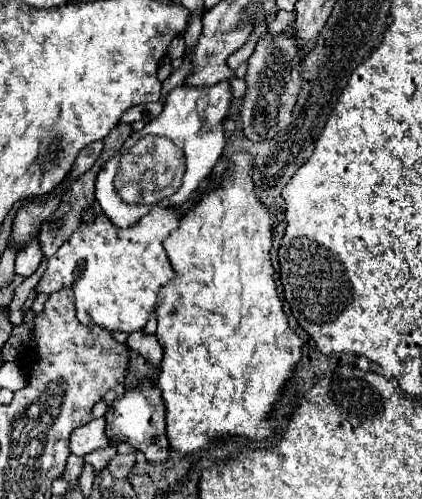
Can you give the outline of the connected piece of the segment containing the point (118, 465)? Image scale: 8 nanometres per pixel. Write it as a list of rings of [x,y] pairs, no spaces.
[[[134,453],[118,455],[118,457],[112,457],[112,459],[110,459],[108,469],[110,469],[110,473],[112,473],[114,477],[118,477],[118,479],[126,479],[128,473],[130,473],[130,469],[134,467],[134,461],[136,461]]]

